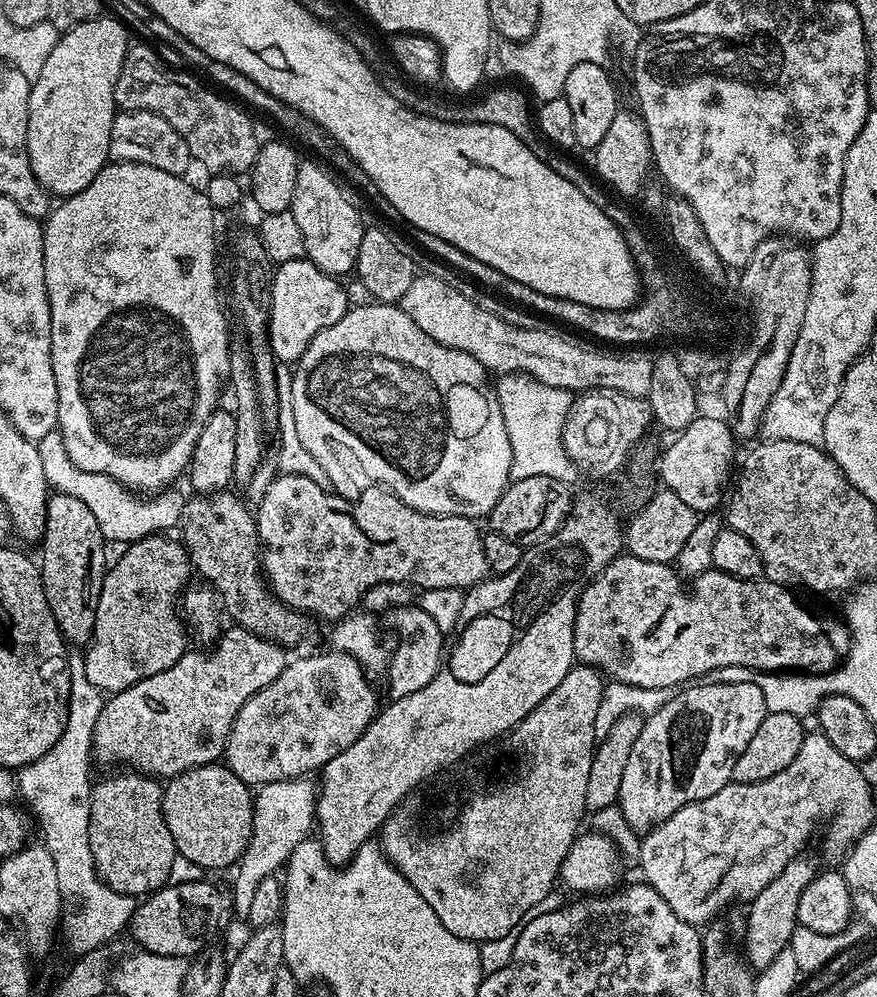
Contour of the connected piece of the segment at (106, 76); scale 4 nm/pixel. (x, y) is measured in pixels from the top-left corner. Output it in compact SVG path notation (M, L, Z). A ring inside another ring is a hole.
M101 14L95 20L87 20L67 29L61 35L58 46L54 46L50 58L46 58L42 74L31 81L26 150L34 178L38 178L40 185L53 197L67 198L86 190L86 186L90 186L104 165L109 163L110 130L118 111L114 86L129 47L127 30L114 17Z

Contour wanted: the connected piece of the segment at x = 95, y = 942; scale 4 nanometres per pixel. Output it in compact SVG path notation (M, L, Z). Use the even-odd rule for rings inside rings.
M77 654L77 656L71 656L69 655L67 657L67 662L68 662L68 673L70 674L70 698L68 699L68 717L66 718L66 726L62 730L62 738L58 738L58 742L54 742L54 746L50 746L50 750L46 750L46 754L42 754L42 758L38 758L34 762L30 762L26 766L22 766L16 773L16 789L18 791L19 797L23 800L25 800L26 803L32 804L32 812L31 815L34 817L36 815L36 820L38 823L40 823L40 828L42 831L44 831L44 837L42 837L42 843L45 848L48 848L50 850L50 858L54 858L54 870L56 873L58 873L58 890L60 891L63 903L66 905L66 911L63 913L62 916L62 940L64 936L64 944L66 947L69 948L70 951L76 952L75 955L77 957L85 956L87 952L93 952L94 950L98 950L99 948L104 948L105 946L108 946L108 943L111 942L112 939L115 938L116 935L119 934L120 931L123 930L125 931L125 928L131 923L132 921L132 916L134 913L136 913L136 905L138 903L137 897L135 896L127 896L126 894L118 894L118 890L110 890L110 886L106 886L105 884L100 881L100 876L96 872L96 867L94 866L94 858L90 854L90 802L92 801L92 785L94 783L93 777L88 777L88 762L89 764L91 763L91 760L93 759L92 755L92 738L94 736L94 726L98 726L98 714L102 714L102 706L104 705L104 701L106 699L105 693L101 692L100 689L95 688L92 683L90 682L90 678L86 678L86 666L84 665L84 658L83 655Z

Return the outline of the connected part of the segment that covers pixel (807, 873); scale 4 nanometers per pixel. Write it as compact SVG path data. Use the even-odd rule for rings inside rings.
M801 854L787 862L786 868L763 885L760 893L751 897L749 908L746 908L748 929L744 935L744 955L753 969L765 968L778 954L782 954L789 947L791 935L797 928L798 901L802 898L802 890L818 874L818 867L807 854Z

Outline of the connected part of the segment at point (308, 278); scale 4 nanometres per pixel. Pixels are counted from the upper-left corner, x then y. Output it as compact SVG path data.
M307 258L286 262L271 273L268 293L268 348L281 365L292 366L306 354L306 346L322 330L348 313L348 289L337 277L324 273Z

